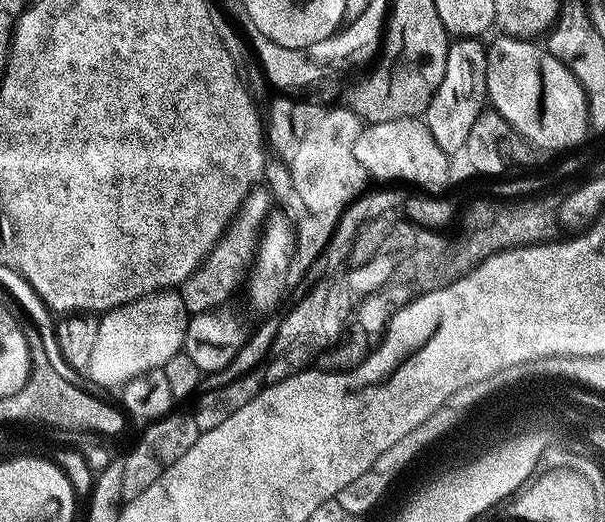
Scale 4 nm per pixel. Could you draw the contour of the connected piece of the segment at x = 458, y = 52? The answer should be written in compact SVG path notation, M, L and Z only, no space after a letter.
M461 37L452 40L447 46L447 62L445 75L441 83L429 99L429 107L425 120L433 139L437 139L437 147L441 147L449 155L455 155L466 147L466 139L473 123L488 108L487 96L487 45L474 37Z

